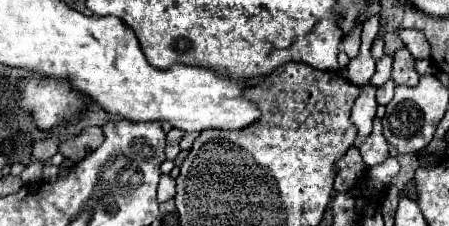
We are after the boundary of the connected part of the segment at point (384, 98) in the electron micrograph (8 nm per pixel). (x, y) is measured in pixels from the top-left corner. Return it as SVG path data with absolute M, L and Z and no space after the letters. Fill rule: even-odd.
M388 80L388 82L384 82L378 90L376 90L376 102L378 104L382 104L382 106L386 106L390 100L392 100L392 96L394 96L394 82L392 80Z

